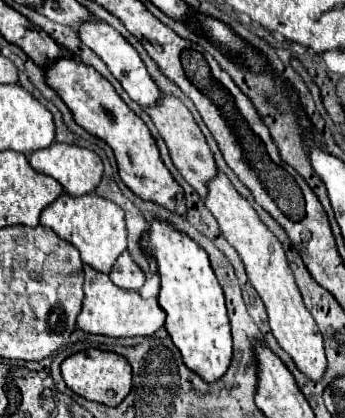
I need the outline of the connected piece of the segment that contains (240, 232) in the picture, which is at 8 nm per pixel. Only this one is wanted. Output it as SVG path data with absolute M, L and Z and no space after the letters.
M218 169L218 173L208 181L208 195L206 195L206 207L216 217L226 241L240 253L248 279L252 287L258 291L266 313L268 313L268 325L272 329L272 335L276 337L278 345L292 357L294 365L314 383L318 383L324 377L326 371L326 355L322 347L322 335L318 327L314 325L314 319L310 311L302 303L302 295L296 287L294 275L288 267L284 249L280 241L270 233L270 229L260 221L258 213L252 209L252 205L234 189L230 179Z

